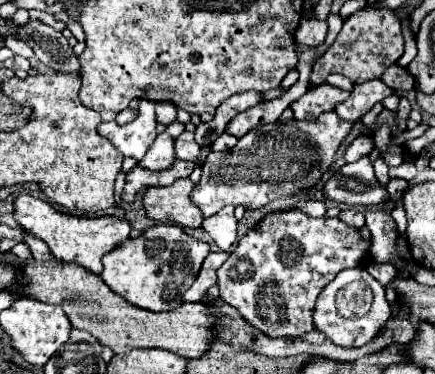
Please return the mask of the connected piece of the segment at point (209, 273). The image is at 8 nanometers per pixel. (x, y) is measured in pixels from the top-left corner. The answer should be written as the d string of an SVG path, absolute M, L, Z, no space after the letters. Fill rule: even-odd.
M211 252L211 254L207 256L207 260L203 262L203 266L201 266L201 270L199 270L199 274L197 274L197 278L195 278L195 282L193 282L193 286L185 292L183 300L185 300L185 302L199 302L201 296L209 290L209 286L217 280L217 270L219 270L219 266L221 266L227 258L229 258L229 252Z

